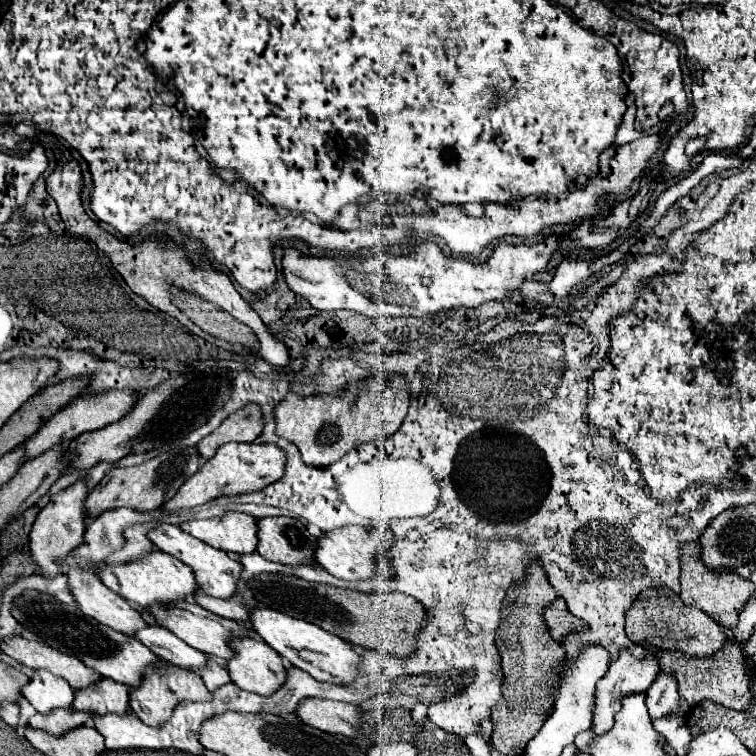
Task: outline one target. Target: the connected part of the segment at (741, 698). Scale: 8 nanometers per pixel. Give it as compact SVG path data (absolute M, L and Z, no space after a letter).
M736 640L726 642L724 650L720 650L714 658L690 658L690 656L684 656L682 652L658 652L656 660L660 666L658 676L674 674L674 678L678 680L680 698L690 706L702 700L712 700L732 710L750 708L750 702L752 702L752 694L748 688L750 674L744 666L744 654L740 652L740 646L736 644Z

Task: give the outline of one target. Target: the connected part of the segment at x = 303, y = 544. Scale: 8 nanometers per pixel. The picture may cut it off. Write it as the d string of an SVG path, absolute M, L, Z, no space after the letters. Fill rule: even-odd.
M278 516L258 520L258 554L266 560L288 566L316 564L316 544L318 540L308 532L306 524L296 518Z

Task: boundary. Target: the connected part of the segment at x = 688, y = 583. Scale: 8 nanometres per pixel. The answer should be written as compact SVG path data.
M686 544L686 548L684 548L680 582L682 582L682 590L680 590L682 602L686 606L694 606L694 608L706 612L714 622L718 622L724 628L736 628L742 606L754 596L754 584L740 578L736 572L708 570L700 560L700 546L698 544Z

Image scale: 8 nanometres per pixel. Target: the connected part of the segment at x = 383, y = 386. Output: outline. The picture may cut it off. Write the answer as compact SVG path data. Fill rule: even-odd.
M380 374L350 384L340 396L324 394L300 398L296 394L288 394L274 410L276 436L296 444L304 464L324 468L338 462L346 452L360 444L388 438L390 434L394 434L406 418L408 406L408 382L404 378L384 378Z

